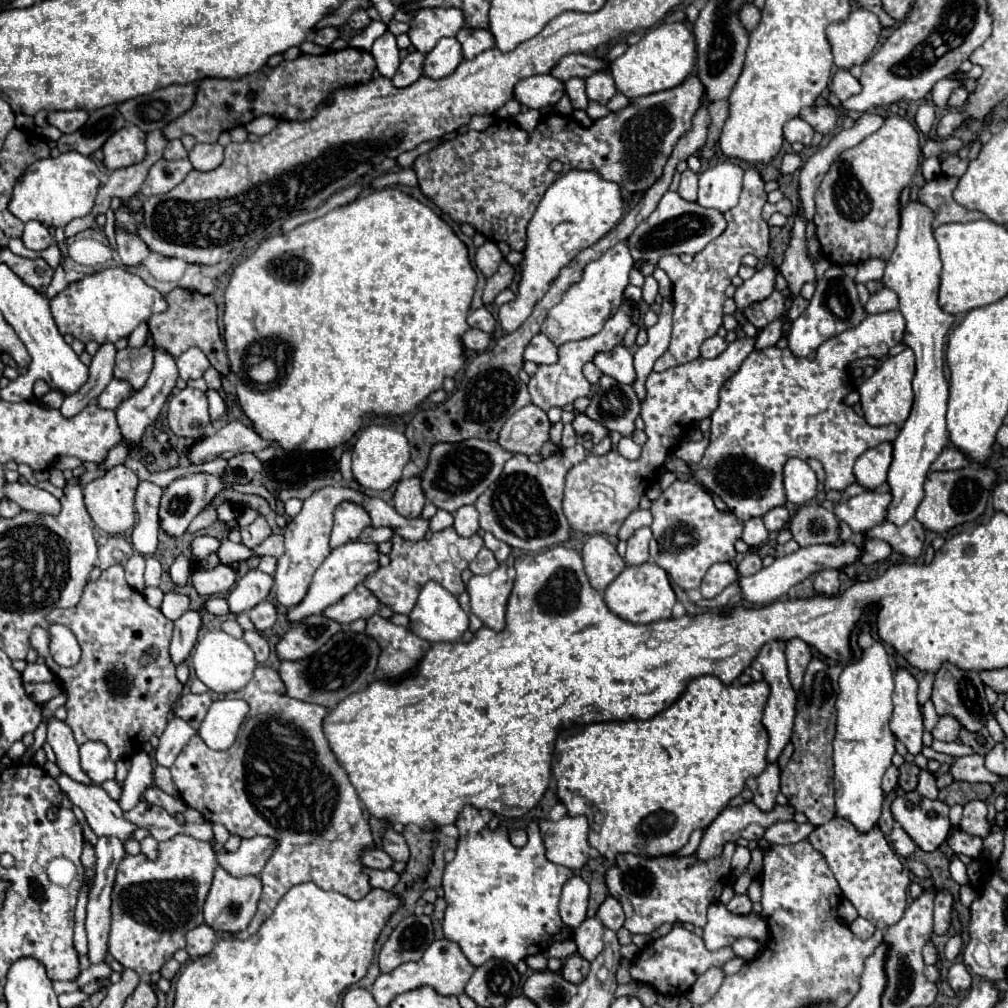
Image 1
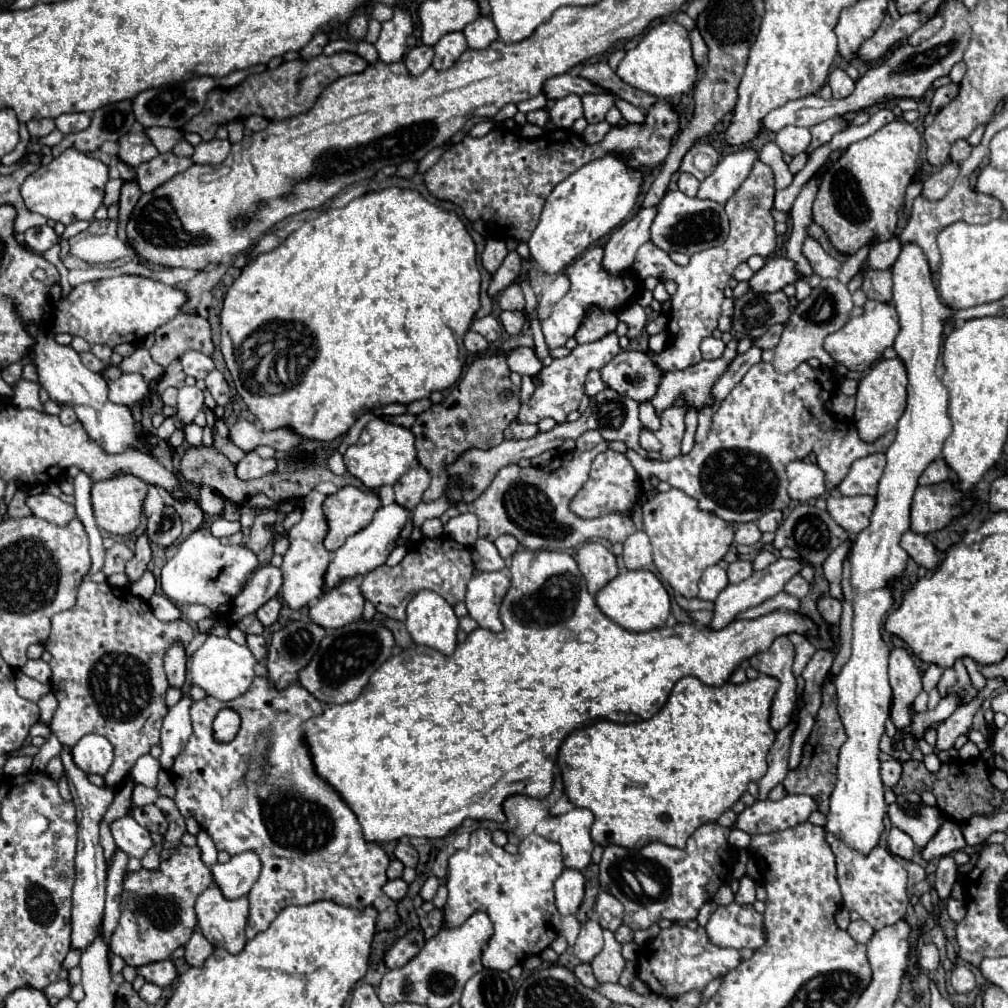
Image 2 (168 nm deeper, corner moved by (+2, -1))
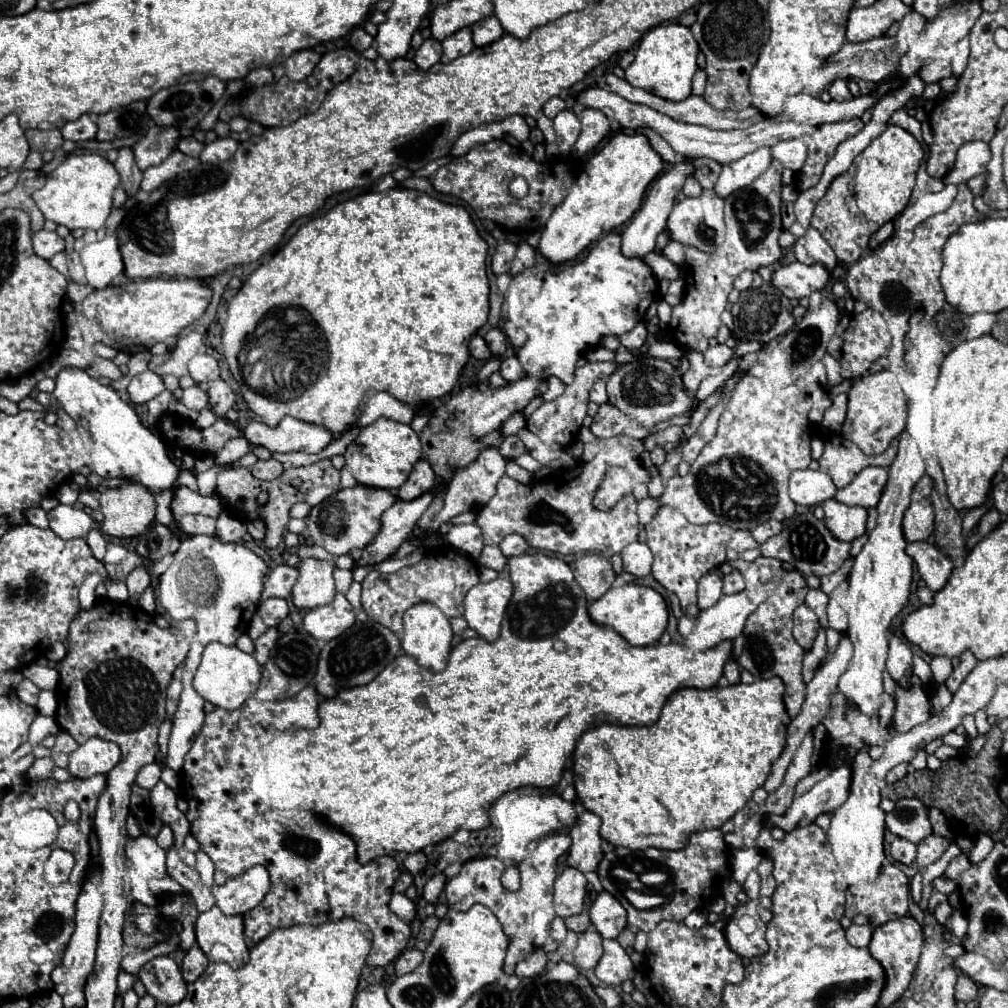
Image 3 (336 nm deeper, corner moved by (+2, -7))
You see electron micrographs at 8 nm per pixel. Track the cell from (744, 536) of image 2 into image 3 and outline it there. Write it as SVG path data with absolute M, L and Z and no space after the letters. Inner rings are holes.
M734 531L732 539L730 539L730 547L736 549L738 553L742 553L742 551L746 551L746 549L758 547L758 543L756 543L754 537L750 535L750 531Z

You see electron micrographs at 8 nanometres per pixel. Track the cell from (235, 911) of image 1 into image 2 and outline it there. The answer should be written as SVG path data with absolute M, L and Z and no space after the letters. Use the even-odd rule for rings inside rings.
M212 883L196 901L198 925L206 939L210 939L210 927L216 927L222 941L216 941L230 953L240 953L246 945L244 927L248 921L248 895L238 899L226 899L216 883Z

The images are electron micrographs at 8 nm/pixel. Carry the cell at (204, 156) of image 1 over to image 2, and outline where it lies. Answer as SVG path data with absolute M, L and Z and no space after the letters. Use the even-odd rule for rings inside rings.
M220 139L202 141L200 145L194 147L192 161L198 165L220 165L226 159L228 151L230 151L228 141L220 141Z

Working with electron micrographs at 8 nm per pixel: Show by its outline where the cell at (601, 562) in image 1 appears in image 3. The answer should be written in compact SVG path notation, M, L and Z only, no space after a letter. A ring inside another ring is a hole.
M600 553L580 555L574 573L576 573L576 581L586 591L588 599L602 597L616 579L616 571L612 563L604 559Z

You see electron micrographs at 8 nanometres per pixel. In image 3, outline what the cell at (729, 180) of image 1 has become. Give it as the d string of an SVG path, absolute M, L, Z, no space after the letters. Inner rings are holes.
M760 147L760 149L752 151L750 155L744 155L738 161L722 165L722 171L714 185L714 191L720 197L728 197L736 189L750 185L758 175L762 175L762 171L766 171L770 161L772 161L770 147Z

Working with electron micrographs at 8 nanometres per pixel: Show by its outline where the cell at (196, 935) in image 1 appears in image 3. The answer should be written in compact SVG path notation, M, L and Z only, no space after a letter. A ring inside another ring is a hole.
M198 945L190 947L186 951L181 964L181 973L184 981L186 983L196 981L196 977L200 977L204 973L204 969L208 967L208 963L210 963L210 959L206 957L206 953Z

